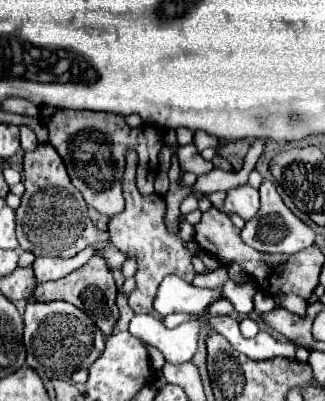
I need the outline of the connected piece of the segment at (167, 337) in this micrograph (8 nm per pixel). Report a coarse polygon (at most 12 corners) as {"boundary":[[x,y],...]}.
{"boundary":[[136,314],[130,334],[158,348],[166,362],[192,360],[198,330],[190,320],[168,330],[160,320]]}

